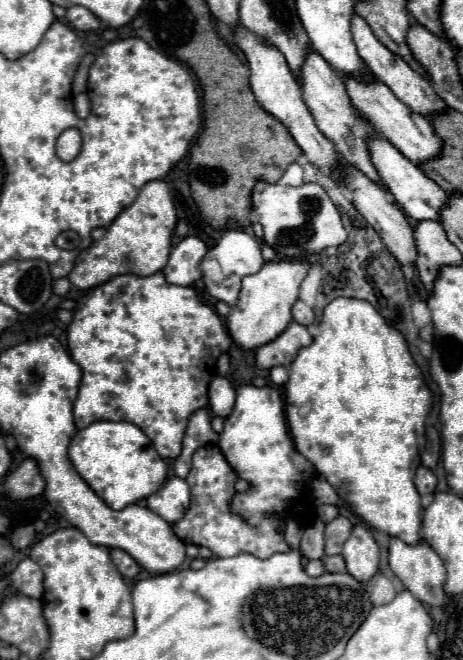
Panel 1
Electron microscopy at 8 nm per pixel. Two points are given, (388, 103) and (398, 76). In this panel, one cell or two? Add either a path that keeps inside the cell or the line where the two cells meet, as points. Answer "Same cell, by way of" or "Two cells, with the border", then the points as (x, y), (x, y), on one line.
Two cells, with the border (377, 81), (386, 84), (394, 93), (394, 96), (406, 104), (408, 108), (411, 108), (412, 112), (421, 114), (426, 118), (431, 118)

